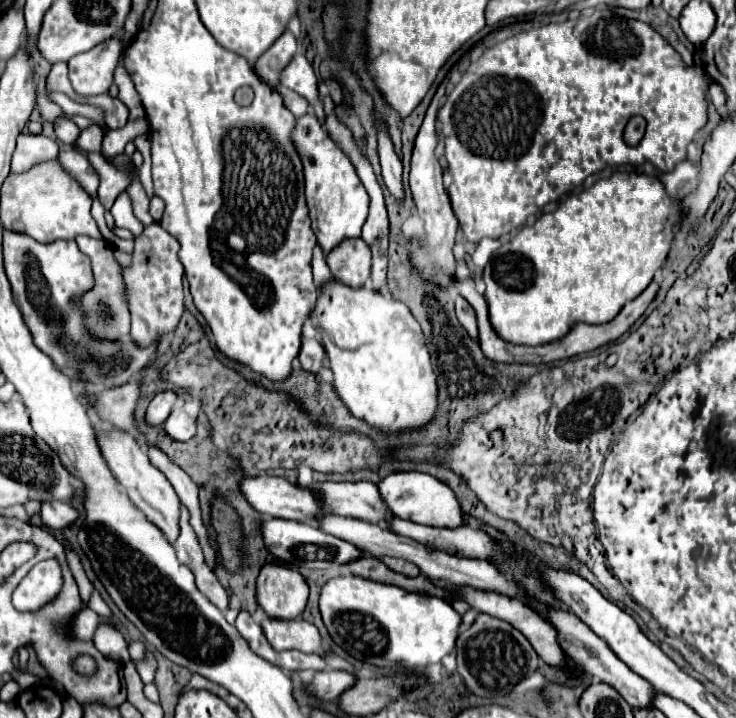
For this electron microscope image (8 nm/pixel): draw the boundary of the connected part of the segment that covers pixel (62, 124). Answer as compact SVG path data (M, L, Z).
M70 119L58 121L58 127L54 127L54 131L58 141L62 141L64 145L76 145L76 135L80 135L80 129Z

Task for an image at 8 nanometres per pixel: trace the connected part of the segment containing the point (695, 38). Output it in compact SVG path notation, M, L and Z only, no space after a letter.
M692 1L680 15L680 27L696 47L702 47L700 43L704 43L714 29L710 23L710 7L704 1Z

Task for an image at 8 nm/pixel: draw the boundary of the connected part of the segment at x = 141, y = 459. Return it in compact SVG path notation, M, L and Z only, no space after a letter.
M114 429L114 431L106 431L106 433L98 433L98 445L102 449L102 455L104 455L110 471L116 475L118 483L126 489L132 503L140 511L144 511L144 515L166 535L166 539L170 543L174 543L178 537L178 525L180 525L180 499L178 499L174 487L170 485L170 481L166 479L166 475L150 463L146 451L126 431Z

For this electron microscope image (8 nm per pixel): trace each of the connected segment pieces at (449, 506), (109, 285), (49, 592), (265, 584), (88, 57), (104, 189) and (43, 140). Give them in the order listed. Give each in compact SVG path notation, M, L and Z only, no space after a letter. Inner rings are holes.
M418 471L390 473L382 481L378 481L376 487L386 507L400 519L408 519L414 523L430 525L430 527L460 527L462 525L462 509L454 491L428 473L418 473Z
M78 237L76 239L80 251L84 251L90 259L92 259L92 267L94 267L94 279L96 285L92 291L88 291L86 295L80 297L80 303L84 305L86 313L88 313L88 329L92 335L102 337L102 339L126 339L130 333L130 313L128 313L128 305L124 301L124 283L122 283L122 273L120 273L120 265L116 263L114 255L112 255L112 245L106 243L104 239L92 239L92 237Z
M56 559L40 561L16 587L14 607L18 611L36 611L52 597L56 597L60 587L62 587L62 571Z
M268 563L260 569L256 601L270 619L296 619L308 601L308 585L298 571Z
M122 37L106 39L92 51L74 55L68 61L70 81L78 95L100 95L112 85L112 75L122 53Z
M86 155L90 165L94 167L96 175L100 177L100 187L98 187L98 197L106 209L112 207L116 197L132 183L136 167L132 165L128 171L120 171L118 167L112 167L108 161L104 161L100 155Z
M21 133L16 142L14 155L12 155L10 171L24 173L38 163L54 159L58 155L56 141L42 135Z

